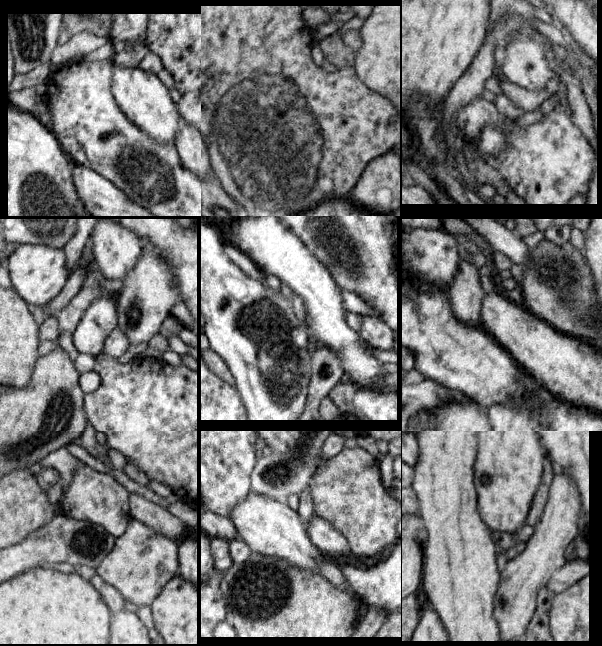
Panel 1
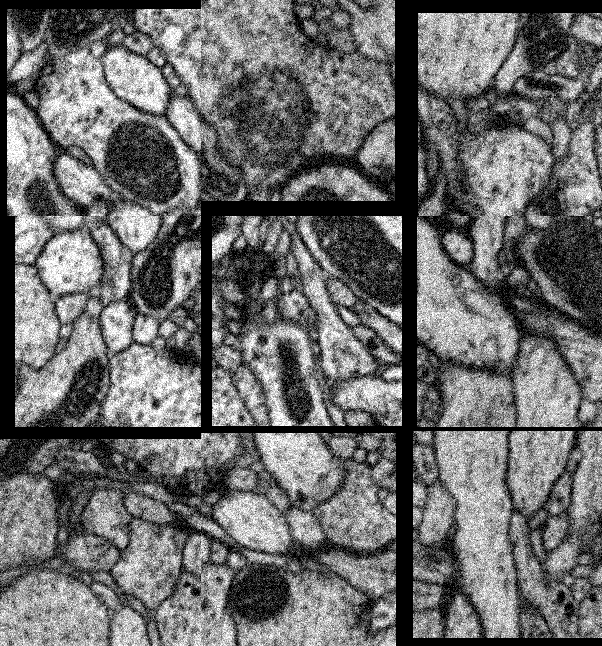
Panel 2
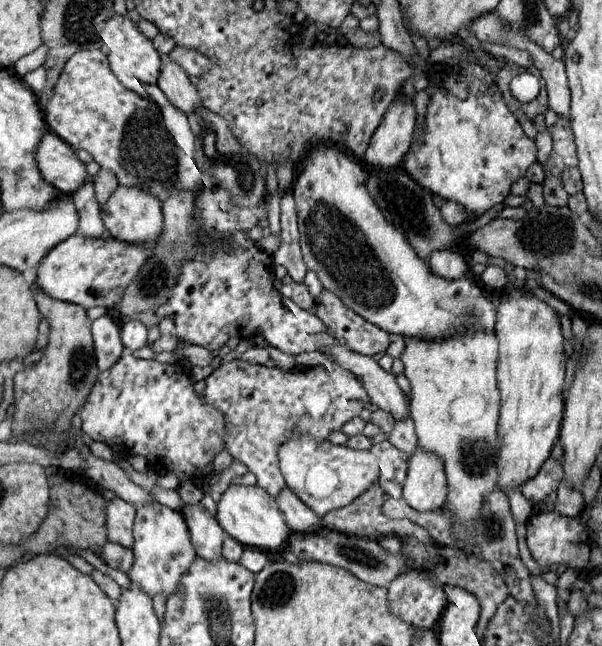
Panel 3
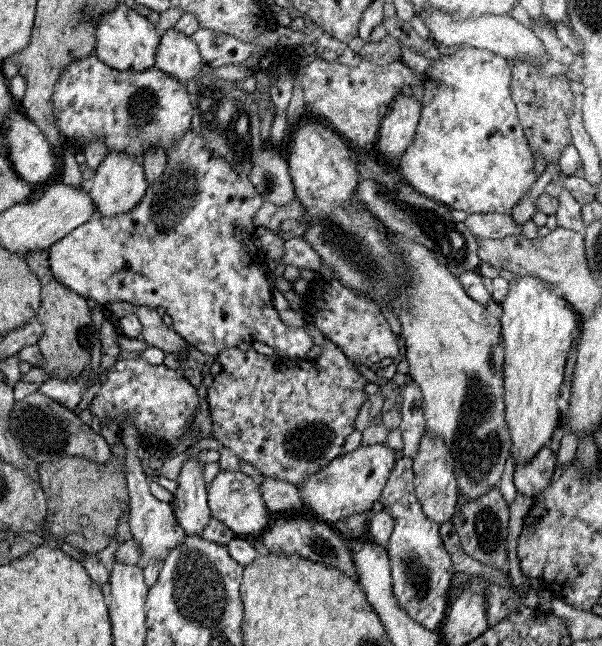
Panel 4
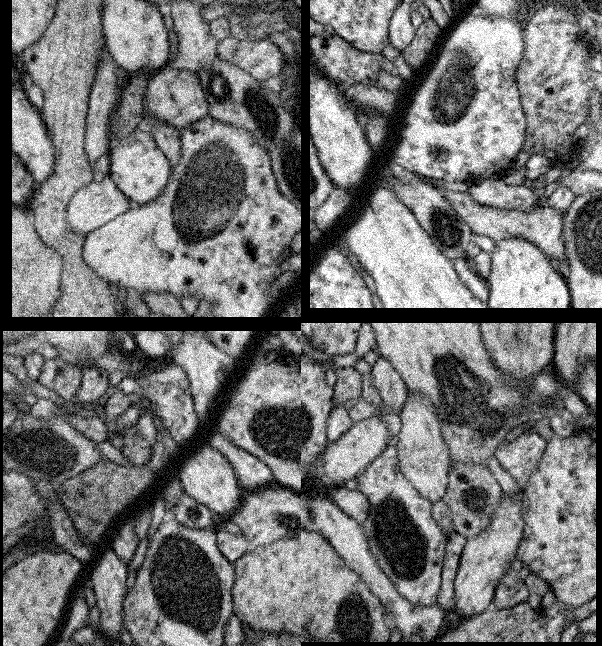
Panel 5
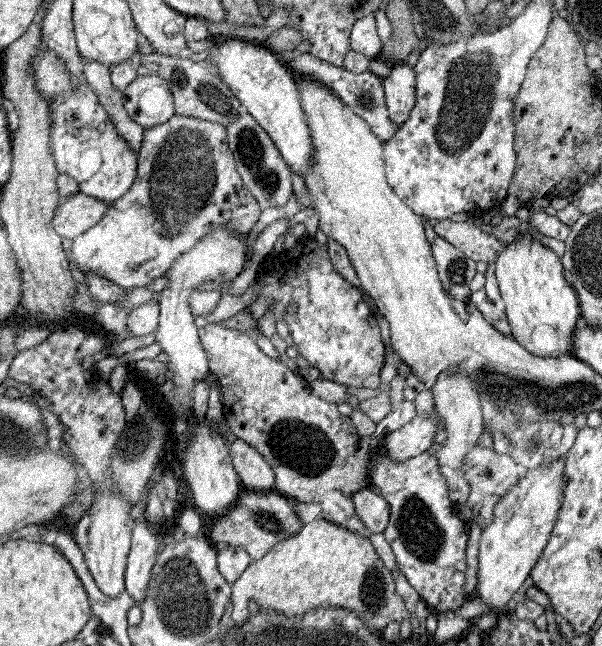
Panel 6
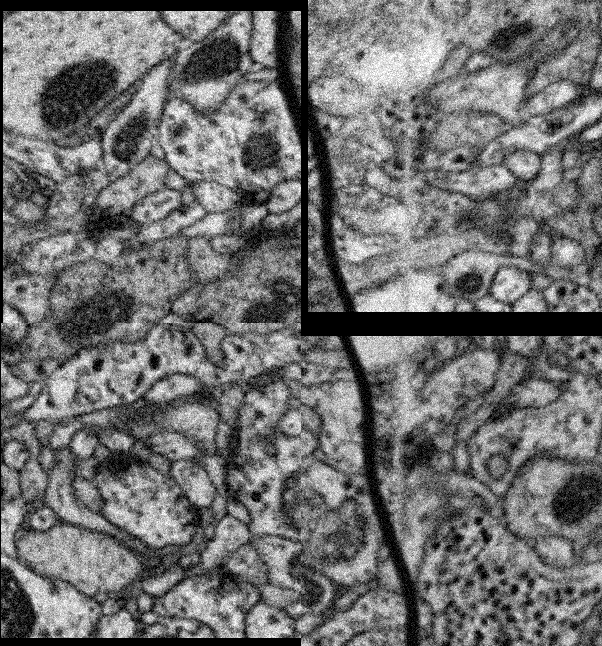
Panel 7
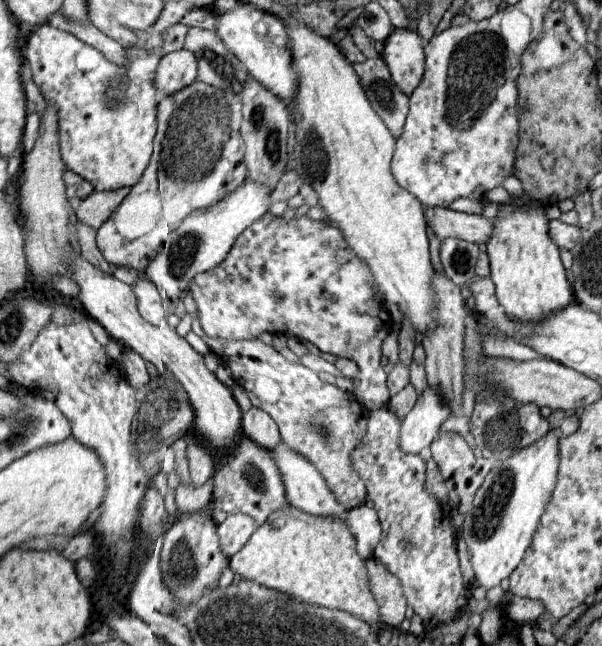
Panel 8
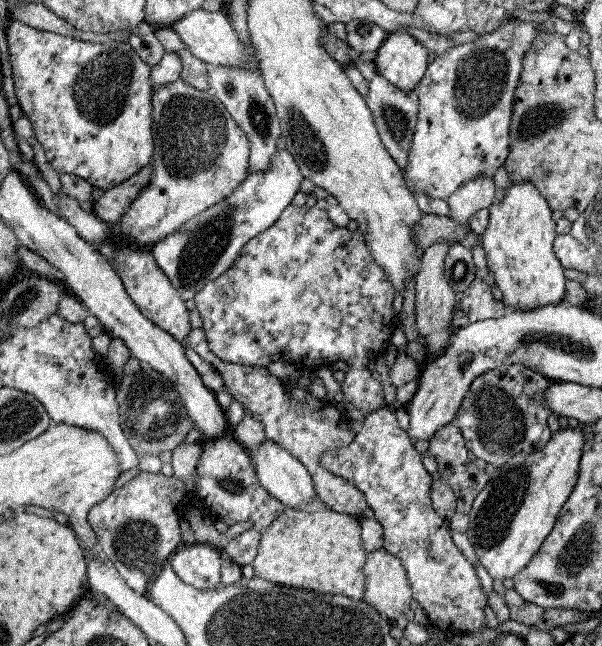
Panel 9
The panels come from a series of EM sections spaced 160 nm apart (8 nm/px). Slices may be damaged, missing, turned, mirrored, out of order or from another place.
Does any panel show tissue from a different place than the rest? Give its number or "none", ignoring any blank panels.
7

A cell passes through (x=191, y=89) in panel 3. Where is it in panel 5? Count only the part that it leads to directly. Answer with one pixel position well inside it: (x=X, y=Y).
(x=198, y=48)

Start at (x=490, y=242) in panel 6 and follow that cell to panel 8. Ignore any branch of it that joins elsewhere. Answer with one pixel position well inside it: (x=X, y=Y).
(x=475, y=229)

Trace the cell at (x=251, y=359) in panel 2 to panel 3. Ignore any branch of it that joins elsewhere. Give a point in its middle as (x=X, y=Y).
(x=328, y=477)

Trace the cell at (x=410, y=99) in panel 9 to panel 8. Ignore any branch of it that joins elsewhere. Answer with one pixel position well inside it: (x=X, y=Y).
(x=393, y=107)

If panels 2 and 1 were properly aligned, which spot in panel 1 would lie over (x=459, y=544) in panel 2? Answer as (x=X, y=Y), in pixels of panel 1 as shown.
(x=435, y=547)

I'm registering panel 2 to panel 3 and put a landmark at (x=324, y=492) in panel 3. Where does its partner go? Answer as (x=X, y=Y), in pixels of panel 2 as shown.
(x=317, y=492)

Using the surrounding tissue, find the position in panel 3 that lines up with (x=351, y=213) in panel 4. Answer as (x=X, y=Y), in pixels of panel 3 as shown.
(x=348, y=215)

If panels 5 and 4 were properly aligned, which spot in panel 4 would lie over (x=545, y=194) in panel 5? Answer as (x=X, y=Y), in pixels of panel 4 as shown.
(x=553, y=219)

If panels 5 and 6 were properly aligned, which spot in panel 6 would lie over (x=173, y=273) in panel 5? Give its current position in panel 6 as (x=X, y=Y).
(x=142, y=279)

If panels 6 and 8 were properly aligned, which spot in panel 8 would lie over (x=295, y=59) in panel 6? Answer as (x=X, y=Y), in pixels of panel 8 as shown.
(x=314, y=40)

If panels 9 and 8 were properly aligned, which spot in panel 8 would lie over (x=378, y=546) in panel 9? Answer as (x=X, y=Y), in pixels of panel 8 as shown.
(x=375, y=544)

